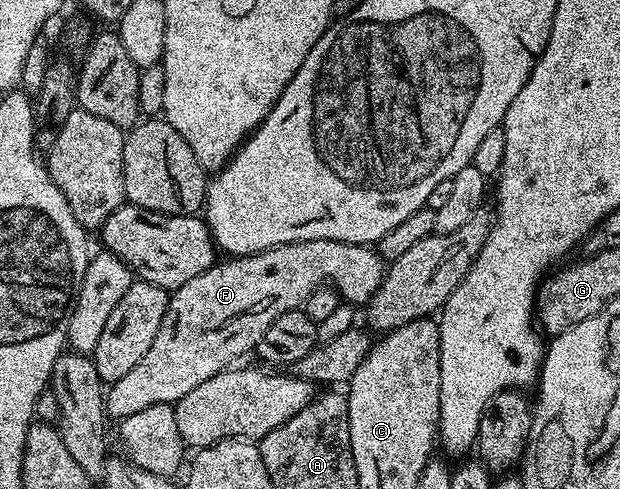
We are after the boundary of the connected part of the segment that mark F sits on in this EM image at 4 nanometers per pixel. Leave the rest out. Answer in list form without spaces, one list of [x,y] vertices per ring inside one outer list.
[[[308,240],[307,242],[293,242],[292,244],[284,244],[283,246],[272,246],[269,250],[260,252],[259,254],[249,254],[243,258],[234,258],[233,260],[222,260],[213,266],[209,266],[204,272],[200,272],[200,276],[192,276],[192,280],[188,280],[188,284],[184,284],[181,288],[170,294],[170,303],[164,312],[164,320],[160,320],[160,332],[156,332],[156,340],[152,340],[152,348],[148,348],[148,353],[144,355],[144,360],[140,360],[140,364],[136,364],[132,369],[120,376],[120,380],[109,383],[106,395],[106,412],[111,419],[121,420],[132,416],[132,412],[141,412],[143,408],[148,408],[152,404],[171,404],[178,402],[184,396],[188,396],[188,392],[192,392],[192,388],[204,384],[204,380],[212,380],[212,376],[216,376],[222,370],[229,370],[235,365],[237,358],[242,358],[246,353],[253,351],[258,341],[264,336],[265,332],[277,317],[282,313],[292,312],[293,310],[305,307],[308,296],[312,296],[312,292],[319,288],[325,287],[327,283],[333,289],[337,290],[343,299],[346,298],[350,302],[359,302],[365,304],[376,292],[376,288],[380,288],[382,276],[384,273],[384,263],[377,249],[371,248],[366,244],[357,242],[337,242],[336,240]]]

